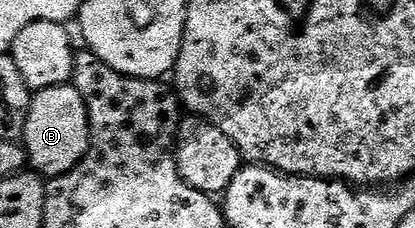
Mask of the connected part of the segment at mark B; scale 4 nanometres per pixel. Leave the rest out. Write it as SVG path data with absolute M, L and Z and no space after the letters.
M51 87L33 94L26 117L22 146L26 152L27 162L41 176L65 175L66 172L74 170L90 146L88 110L75 87Z

